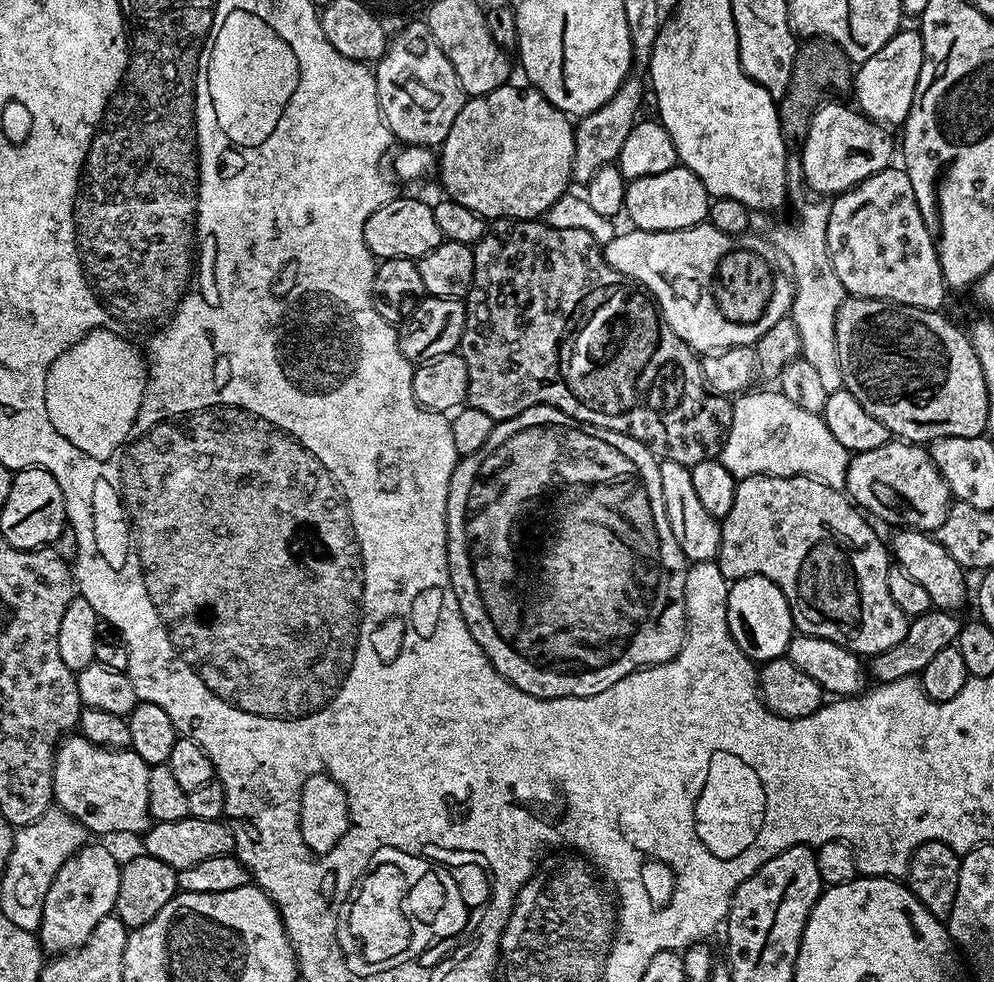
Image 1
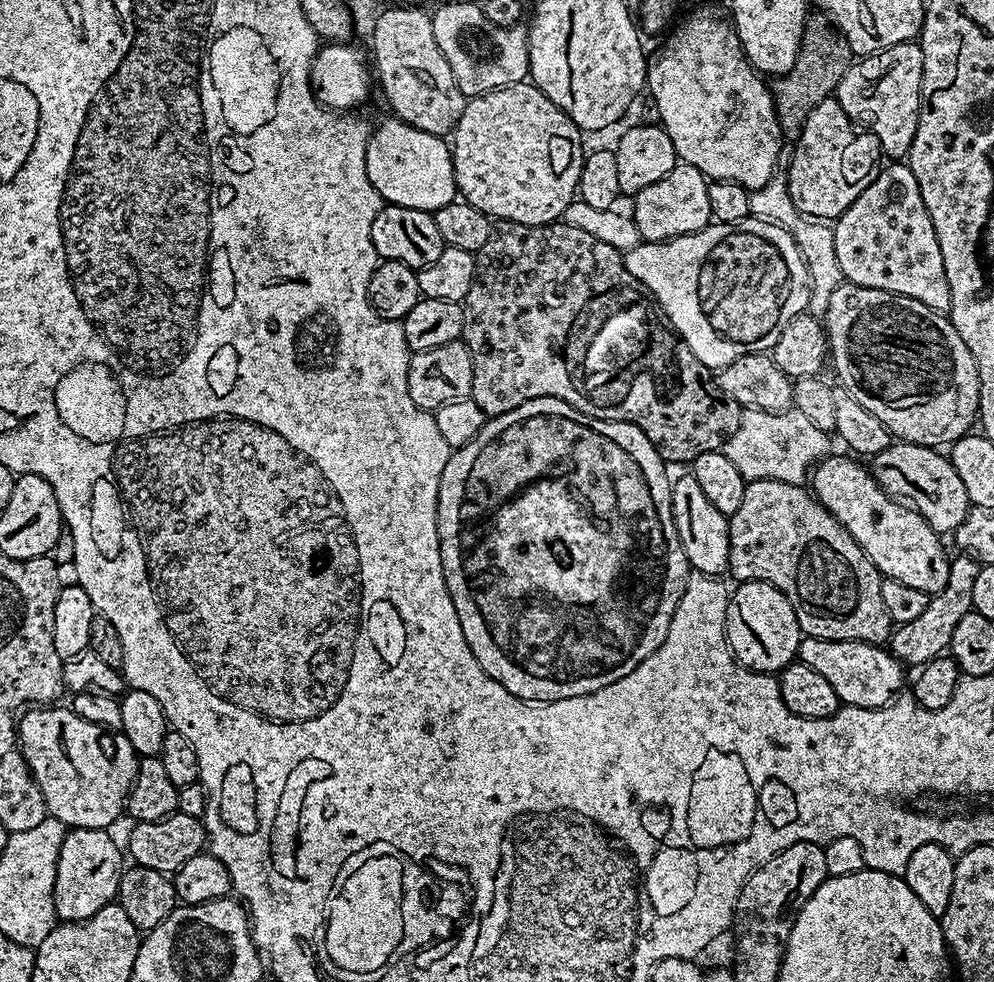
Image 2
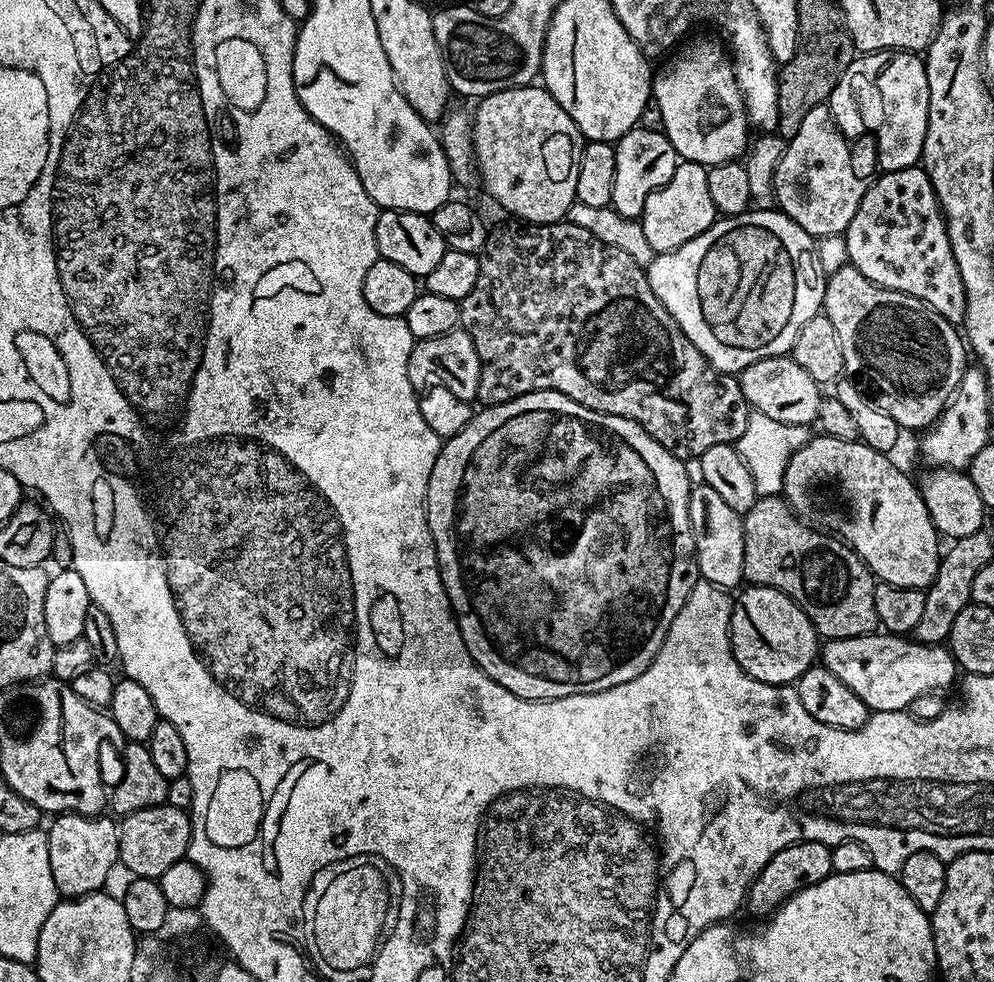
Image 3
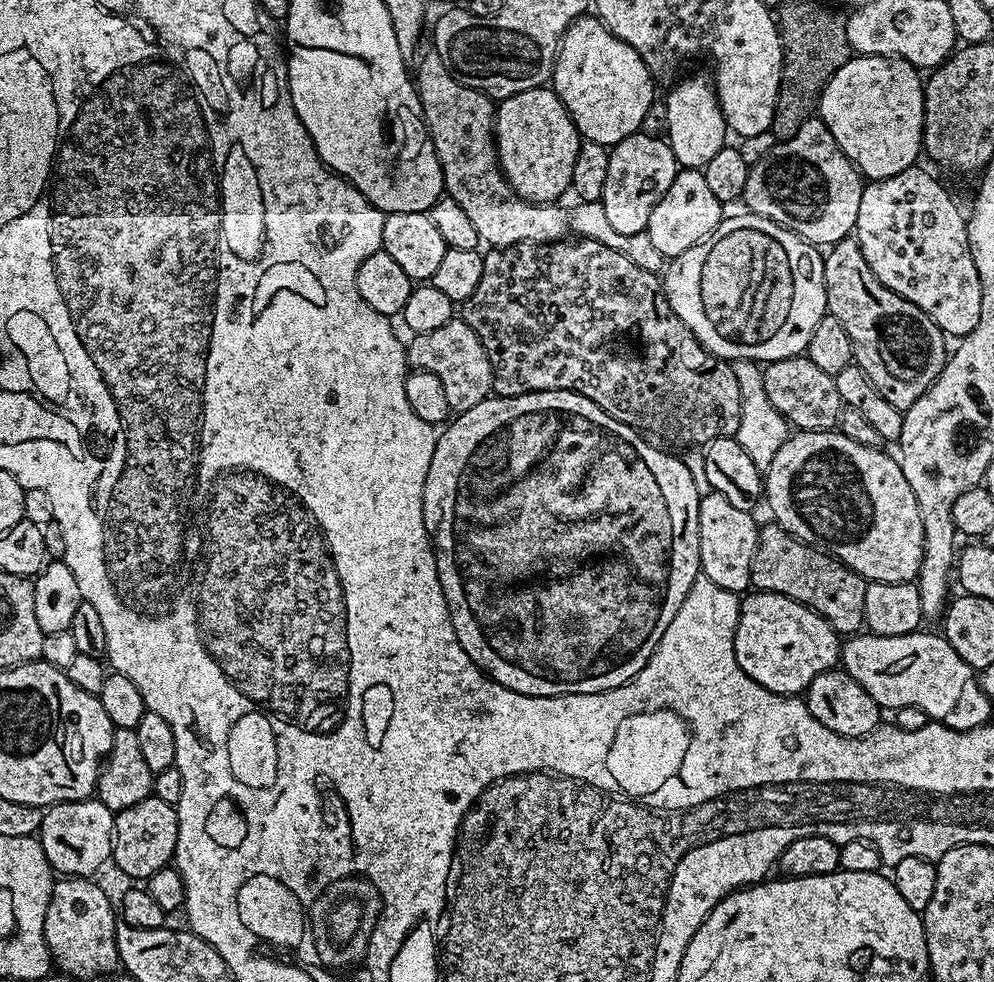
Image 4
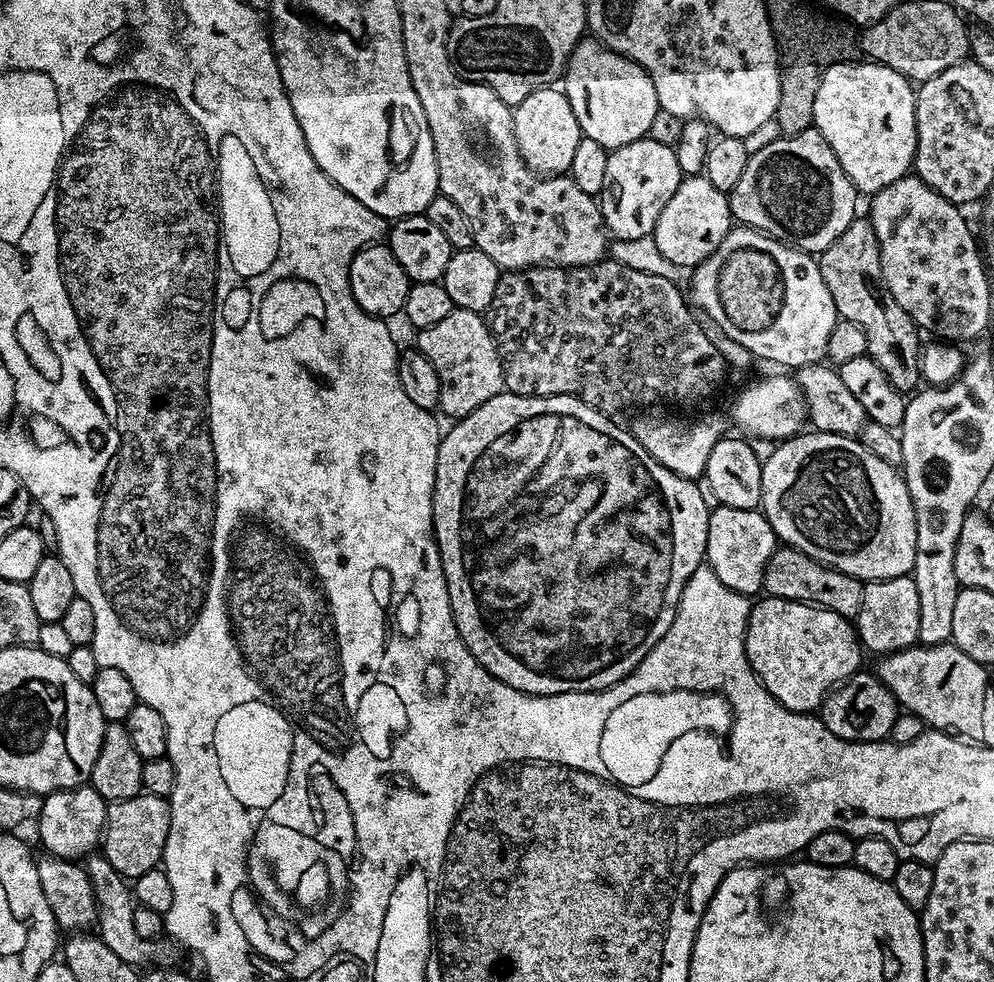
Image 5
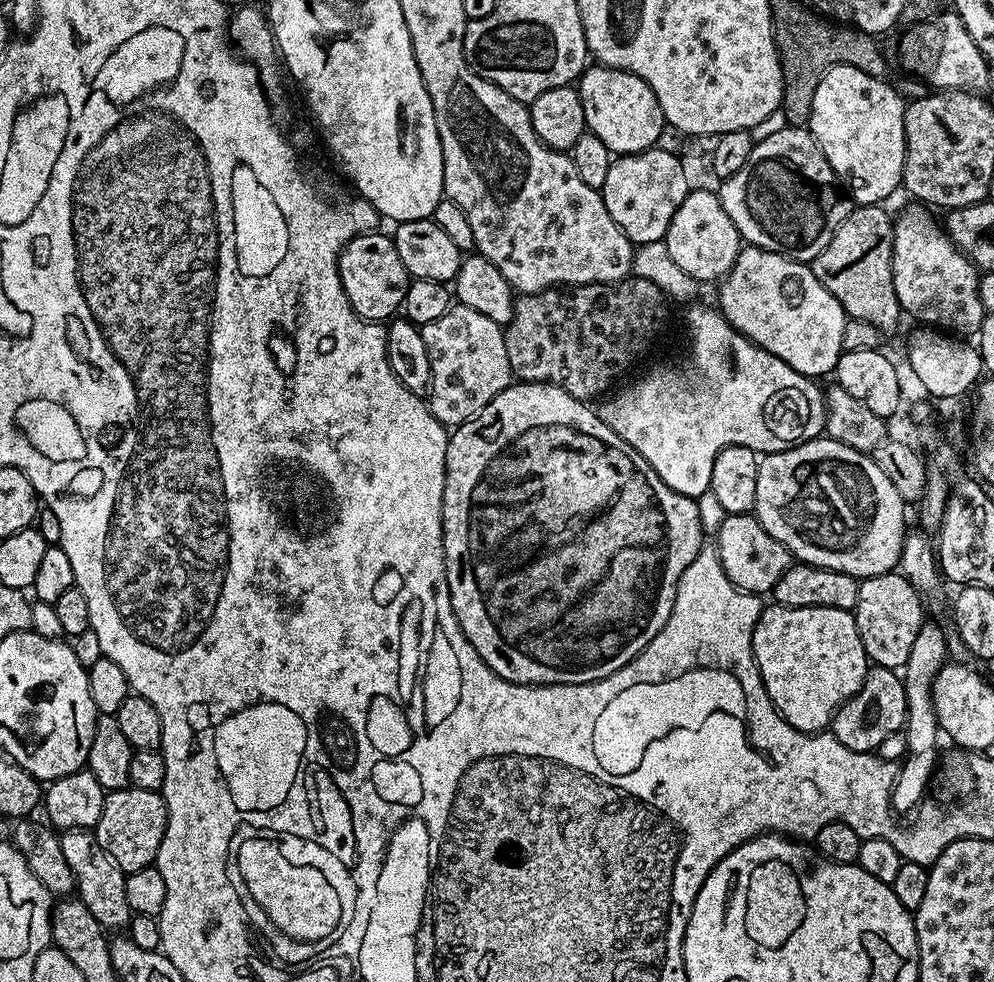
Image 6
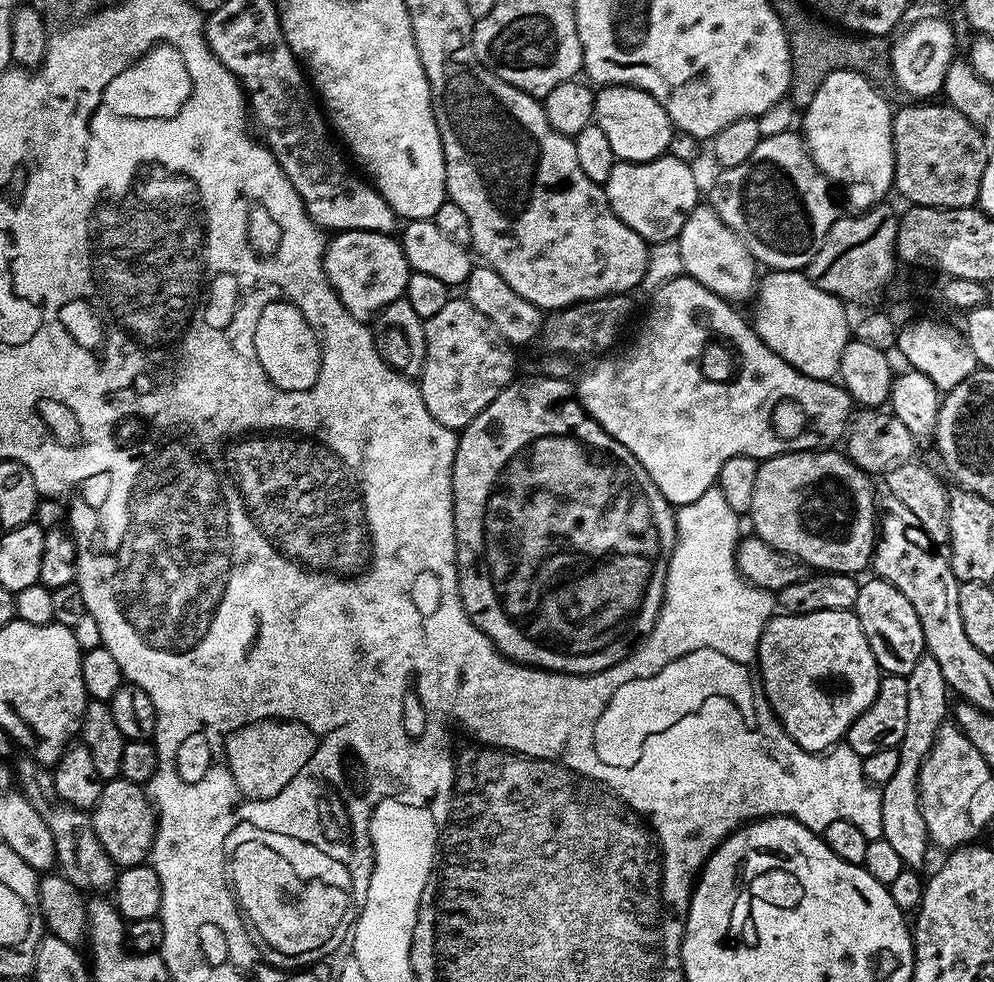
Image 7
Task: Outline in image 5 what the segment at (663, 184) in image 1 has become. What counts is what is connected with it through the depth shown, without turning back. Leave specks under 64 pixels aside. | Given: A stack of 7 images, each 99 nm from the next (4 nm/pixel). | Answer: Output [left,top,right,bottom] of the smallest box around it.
[651,174,733,270]

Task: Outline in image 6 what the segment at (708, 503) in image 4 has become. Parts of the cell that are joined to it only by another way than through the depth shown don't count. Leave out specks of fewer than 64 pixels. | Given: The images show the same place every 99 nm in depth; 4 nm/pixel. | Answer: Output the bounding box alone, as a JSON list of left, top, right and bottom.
[714,514,794,594]

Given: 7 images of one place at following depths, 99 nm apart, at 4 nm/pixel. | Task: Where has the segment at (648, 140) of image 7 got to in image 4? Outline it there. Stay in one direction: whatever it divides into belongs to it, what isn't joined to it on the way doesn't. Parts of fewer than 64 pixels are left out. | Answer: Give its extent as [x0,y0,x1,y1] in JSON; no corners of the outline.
[550,14,658,146]

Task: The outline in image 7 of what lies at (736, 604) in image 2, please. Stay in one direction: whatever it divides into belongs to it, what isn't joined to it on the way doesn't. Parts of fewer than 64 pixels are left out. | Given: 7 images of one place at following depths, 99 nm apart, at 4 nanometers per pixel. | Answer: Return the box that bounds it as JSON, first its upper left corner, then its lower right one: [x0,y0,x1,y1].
[758,611,882,753]

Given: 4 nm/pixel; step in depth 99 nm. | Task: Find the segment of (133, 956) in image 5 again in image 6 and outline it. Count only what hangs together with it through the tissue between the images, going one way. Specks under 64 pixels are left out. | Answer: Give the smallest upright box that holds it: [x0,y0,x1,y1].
[59,828,130,930]

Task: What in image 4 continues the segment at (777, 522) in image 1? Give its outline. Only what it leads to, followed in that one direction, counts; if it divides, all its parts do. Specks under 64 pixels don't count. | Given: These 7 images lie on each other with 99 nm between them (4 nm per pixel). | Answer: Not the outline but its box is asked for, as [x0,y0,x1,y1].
[752,522,866,634]

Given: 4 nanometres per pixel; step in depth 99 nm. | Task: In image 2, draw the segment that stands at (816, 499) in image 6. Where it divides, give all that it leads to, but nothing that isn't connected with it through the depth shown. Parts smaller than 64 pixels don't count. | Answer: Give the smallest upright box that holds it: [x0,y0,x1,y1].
[810,455,950,594]

